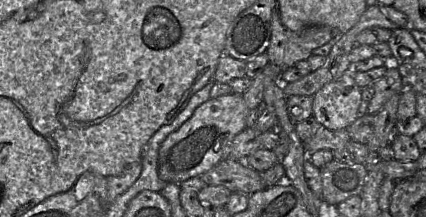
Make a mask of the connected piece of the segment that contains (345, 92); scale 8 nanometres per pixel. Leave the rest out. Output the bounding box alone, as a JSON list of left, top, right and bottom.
[313,74,362,129]

